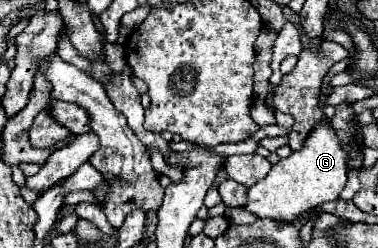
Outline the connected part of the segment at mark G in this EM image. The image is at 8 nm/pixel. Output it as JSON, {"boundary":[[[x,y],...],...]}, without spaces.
{"boundary":[[[322,121],[306,139],[300,151],[294,151],[290,157],[280,159],[262,181],[258,181],[248,189],[248,203],[244,209],[248,209],[258,219],[272,219],[276,223],[294,223],[314,207],[326,201],[336,201],[340,197],[340,191],[348,181],[346,157],[352,155],[354,153],[346,153],[338,145],[338,137],[332,131],[332,125],[328,121]]]}

